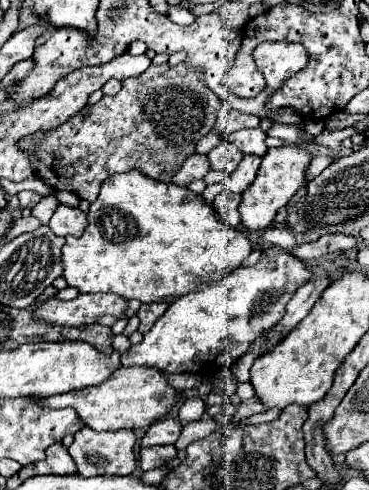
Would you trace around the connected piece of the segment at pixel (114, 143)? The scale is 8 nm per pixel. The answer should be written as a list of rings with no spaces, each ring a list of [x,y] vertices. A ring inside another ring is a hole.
[[[168,63],[150,65],[142,75],[124,79],[120,93],[116,93],[116,95],[112,95],[112,97],[102,97],[96,105],[84,107],[84,109],[78,111],[78,115],[74,115],[68,123],[64,123],[62,127],[58,127],[58,129],[54,129],[54,131],[48,131],[46,135],[34,135],[34,137],[30,137],[30,139],[22,139],[20,147],[22,147],[22,149],[36,149],[36,151],[38,151],[40,161],[38,161],[38,171],[36,171],[36,175],[42,177],[52,189],[68,189],[68,191],[76,193],[78,197],[82,197],[82,199],[86,199],[86,201],[90,201],[90,203],[98,197],[98,187],[100,187],[100,183],[102,183],[104,179],[108,179],[110,175],[114,175],[114,173],[124,173],[124,171],[130,171],[130,169],[140,169],[144,175],[148,175],[148,177],[152,177],[152,179],[156,179],[156,181],[170,183],[172,177],[174,177],[174,173],[176,173],[176,171],[182,167],[182,163],[188,159],[188,155],[192,155],[192,153],[196,151],[196,143],[214,127],[214,123],[216,123],[216,119],[218,119],[218,113],[220,113],[220,109],[224,107],[224,101],[222,101],[216,93],[212,93],[202,81],[190,79],[190,75],[194,75],[194,71],[186,69],[184,65],[178,65],[178,67],[174,67],[174,69],[168,67]]]

